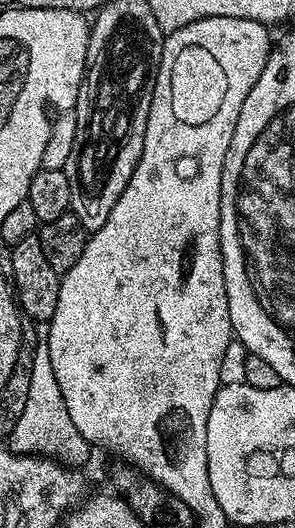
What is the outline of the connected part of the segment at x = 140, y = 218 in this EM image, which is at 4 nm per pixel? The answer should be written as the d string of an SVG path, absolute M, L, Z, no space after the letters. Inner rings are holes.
M207 17L165 36L160 52L160 70L156 76L154 95L150 103L150 115L146 119L146 139L138 167L134 167L134 175L130 175L126 191L122 191L118 203L114 203L110 219L106 219L106 223L102 223L102 227L89 236L86 251L82 251L82 259L78 259L78 263L74 263L74 267L70 267L70 271L61 276L58 307L46 325L50 367L54 367L58 391L62 391L62 399L66 403L66 411L70 411L74 427L78 427L78 431L82 431L82 435L93 446L101 445L102 448L117 453L124 460L121 462L143 471L154 482L167 489L171 496L180 497L189 503L212 500L205 449L205 427L210 407L216 398L215 394L221 387L222 355L234 339L220 250L222 167L226 163L226 151L230 147L230 139L234 135L234 127L242 111L242 103L246 103L246 95L250 95L254 83L258 83L258 75L262 75L268 62L268 54L274 48L273 38L268 38L268 29L269 26L262 21L251 21L241 17Z

